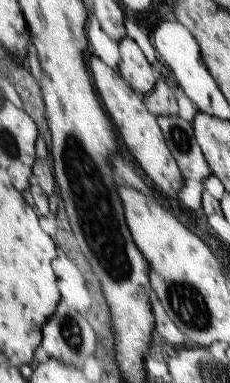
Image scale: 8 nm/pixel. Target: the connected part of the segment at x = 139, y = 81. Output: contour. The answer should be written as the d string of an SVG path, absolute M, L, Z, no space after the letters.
M124 37L118 44L121 54L119 71L135 92L147 96L154 90L154 82L156 82L148 60L138 44L130 37Z

